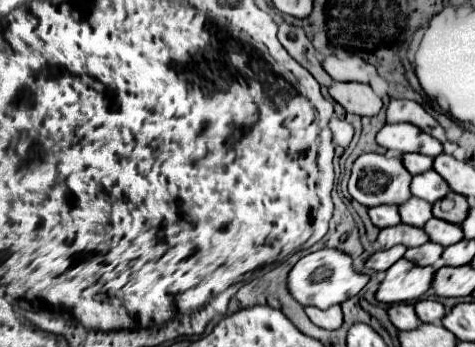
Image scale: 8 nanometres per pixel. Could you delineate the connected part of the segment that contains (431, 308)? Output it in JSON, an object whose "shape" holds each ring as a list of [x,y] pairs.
{"shape":[[[415,301],[415,311],[419,315],[419,321],[421,323],[441,323],[443,315],[445,315],[445,309],[441,303],[437,301]]]}

